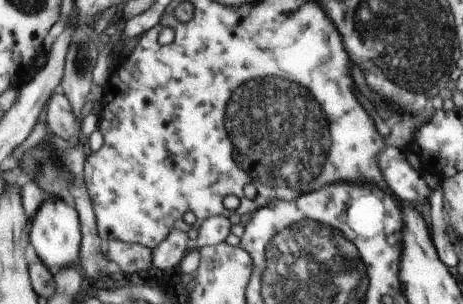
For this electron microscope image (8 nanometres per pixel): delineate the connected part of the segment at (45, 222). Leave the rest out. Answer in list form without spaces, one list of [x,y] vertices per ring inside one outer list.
[[[48,195],[30,219],[29,237],[32,253],[36,254],[47,269],[52,266],[58,266],[58,268],[72,266],[79,255],[78,244],[81,244],[82,234],[78,230],[78,218],[76,218],[76,212],[68,208],[62,199],[64,198],[58,195]]]

